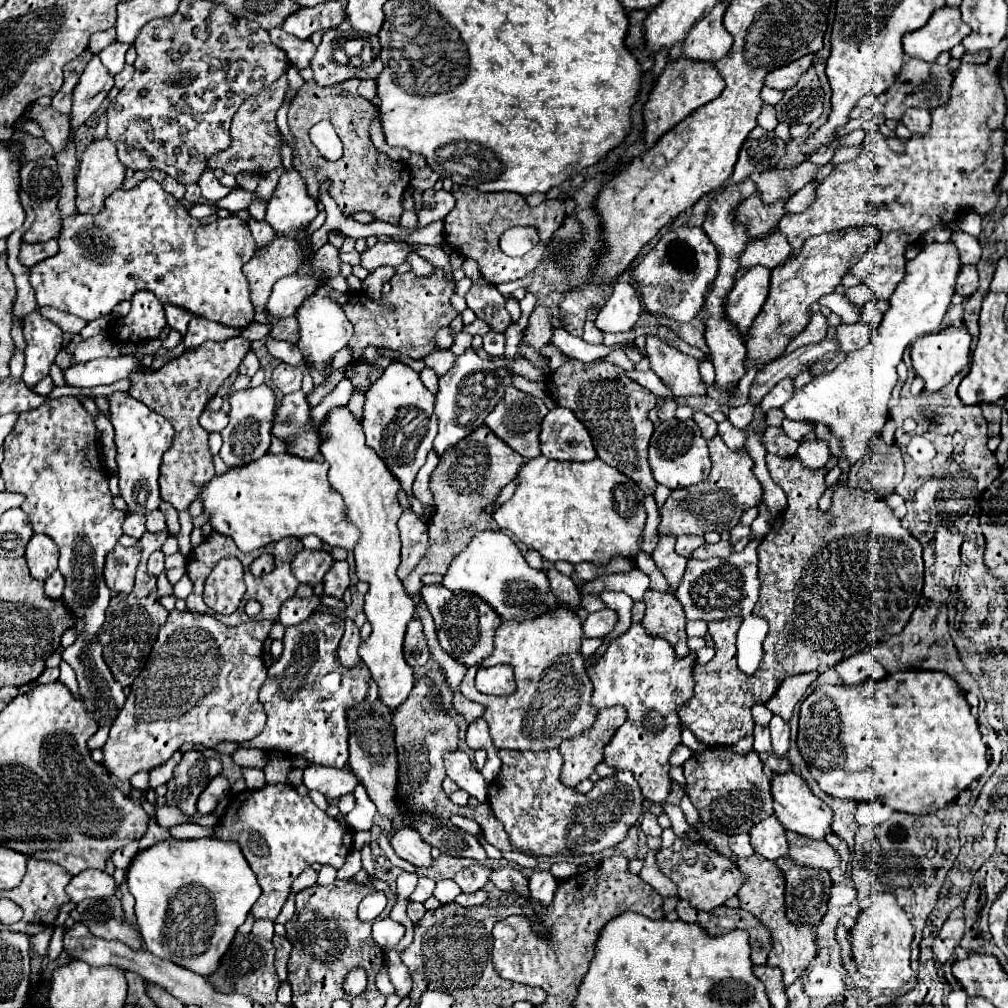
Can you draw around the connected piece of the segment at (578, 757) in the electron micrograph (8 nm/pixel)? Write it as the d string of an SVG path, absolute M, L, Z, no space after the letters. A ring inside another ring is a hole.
M609 707L597 713L597 719L591 729L581 735L571 737L567 743L561 743L559 753L563 755L561 783L575 787L579 781L587 779L595 765L603 761L603 749L611 741L613 733L623 725L627 713L623 707Z

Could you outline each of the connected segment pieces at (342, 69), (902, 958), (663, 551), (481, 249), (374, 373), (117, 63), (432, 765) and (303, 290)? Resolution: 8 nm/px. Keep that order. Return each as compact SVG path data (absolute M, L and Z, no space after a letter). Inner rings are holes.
M327 31L323 35L323 41L321 45L317 47L317 53L311 61L311 69L315 73L315 83L319 87L329 87L329 85L335 85L335 83L341 83L345 79L351 79L351 77L359 77L359 79L369 79L369 77L377 77L377 73L383 69L383 63L379 61L379 57L375 57L371 61L371 65L367 67L353 67L353 65L339 65L335 59L333 59L333 49L335 49L335 43L339 39L339 31Z
M877 893L870 899L869 907L859 913L853 929L849 931L853 959L857 963L857 971L877 987L899 989L911 977L909 945L913 941L913 925L891 893Z
M669 535L669 537L661 537L655 551L653 551L653 559L657 563L657 567L661 569L661 573L665 575L667 583L669 583L669 593L677 593L677 585L683 577L683 571L685 571L685 563L687 559L677 555L675 553L675 537Z
M459 187L453 191L457 205L449 217L445 217L445 241L453 245L457 253L463 257L475 259L479 263L481 275L489 283L505 283L505 281L515 281L531 273L543 259L545 255L545 245L549 237L557 231L565 217L565 205L561 199L545 199L541 205L531 207L527 205L525 197L519 193L481 193L473 187ZM517 225L531 225L539 233L539 243L523 257L507 257L499 249L499 235L507 231L509 227Z
M359 363L359 365L355 365L355 367L349 367L349 371L347 371L347 377L351 377L353 379L353 385L355 385L355 389L357 387L361 387L361 389L365 389L367 391L367 387L379 377L383 373L383 369L381 367L377 367L377 365L367 365L367 363Z
M111 43L109 47L105 47L101 53L99 53L99 59L101 63L109 69L109 73L117 75L123 65L125 65L125 51L129 49L129 45L121 45L121 43Z
M431 677L417 679L409 699L395 709L393 725L395 725L395 745L399 755L399 799L411 809L429 811L441 819L449 819L453 813L473 817L481 827L485 827L485 835L491 845L495 845L501 851L511 851L513 847L509 845L509 837L503 831L503 825L493 817L489 805L479 805L477 809L471 811L469 807L455 805L441 789L441 783L447 777L443 757L445 753L459 749L459 725L443 707L441 693Z
M289 275L279 279L273 285L271 297L267 301L267 313L273 317L291 317L301 301L317 289L319 281L313 281L313 277L297 277Z

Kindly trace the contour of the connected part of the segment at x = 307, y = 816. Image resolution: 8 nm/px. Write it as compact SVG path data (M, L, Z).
M289 783L265 785L257 791L245 789L243 793L237 793L219 821L215 837L227 837L241 845L241 851L263 889L251 909L251 915L255 919L269 921L275 921L283 909L291 893L291 885L303 869L313 863L335 865L336 869L340 869L347 853L353 849L353 831L345 823L339 823L321 811L309 797L297 795L295 787Z

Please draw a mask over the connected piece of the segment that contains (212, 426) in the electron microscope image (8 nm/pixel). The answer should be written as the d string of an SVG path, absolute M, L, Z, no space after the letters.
M205 409L205 413L201 415L201 427L209 433L211 431L223 431L225 425L227 425L227 413L223 409L219 409L219 411Z

